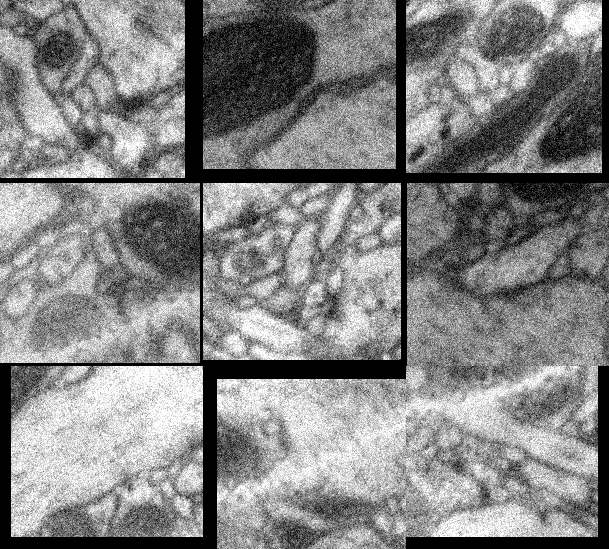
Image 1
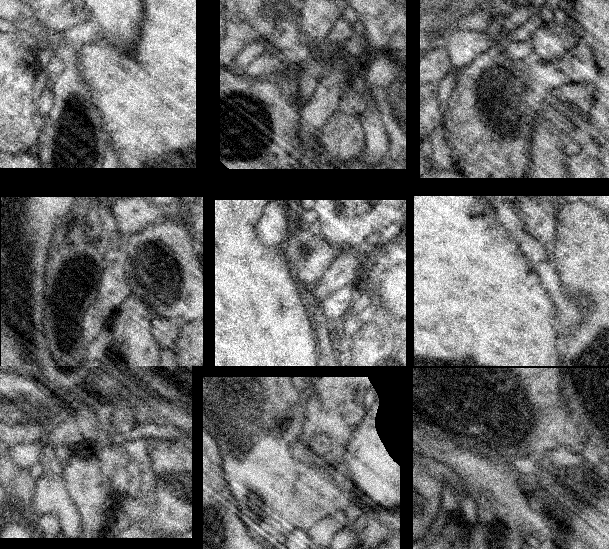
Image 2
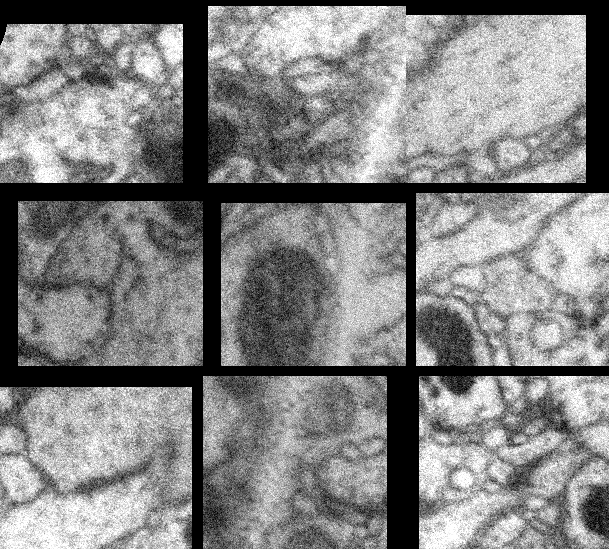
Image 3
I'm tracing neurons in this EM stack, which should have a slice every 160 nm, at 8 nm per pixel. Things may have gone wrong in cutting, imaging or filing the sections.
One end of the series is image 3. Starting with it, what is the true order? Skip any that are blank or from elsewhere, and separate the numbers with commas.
3, 2, 1

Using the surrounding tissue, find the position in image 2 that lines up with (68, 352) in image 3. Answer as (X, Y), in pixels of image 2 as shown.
(513, 205)

